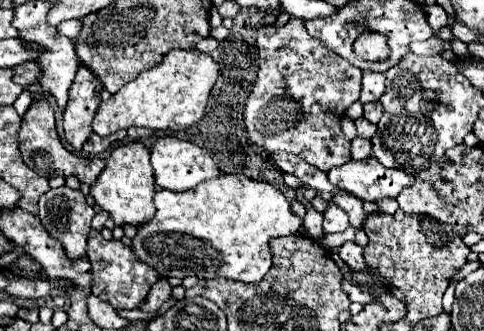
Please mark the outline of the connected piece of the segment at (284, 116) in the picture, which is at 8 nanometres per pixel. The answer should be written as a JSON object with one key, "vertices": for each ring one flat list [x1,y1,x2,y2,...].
{"vertices":[[291,17,289,23,287,23,285,27,281,27,281,29,273,29,271,25,259,27,259,31,257,31,257,49,259,49,257,81,255,81,253,89,251,89,249,99,245,101,245,125,247,125,247,133,249,133,251,141,253,141,255,145,263,147,263,149,269,151,269,153,273,153,273,151,295,153,295,155,299,155,301,159,305,159,309,165,315,165,317,169,321,169,321,171,325,171,325,173,327,173,331,167,335,167,335,165,349,163,349,161,351,161,351,143,349,143,349,141,345,139,345,135,343,135,341,119,343,119,347,107,359,99,359,93,361,93,361,69,353,67,353,65,347,63,345,59,339,59,339,55,335,55,333,51,327,51,327,47,323,47,323,45,319,43,319,39,313,39,313,37,307,33,303,21,301,21,301,19,295,19,295,17]]}

